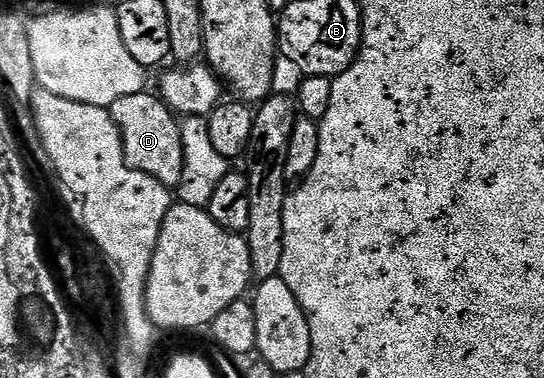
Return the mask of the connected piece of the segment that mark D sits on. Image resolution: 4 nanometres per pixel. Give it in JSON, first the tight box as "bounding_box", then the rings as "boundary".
{"bounding_box":[108,92,184,188],"boundary":[[[143,92],[124,96],[108,107],[114,123],[122,133],[124,156],[133,170],[144,172],[160,184],[177,188],[184,176],[184,143],[181,139],[179,119],[157,93]]]}

